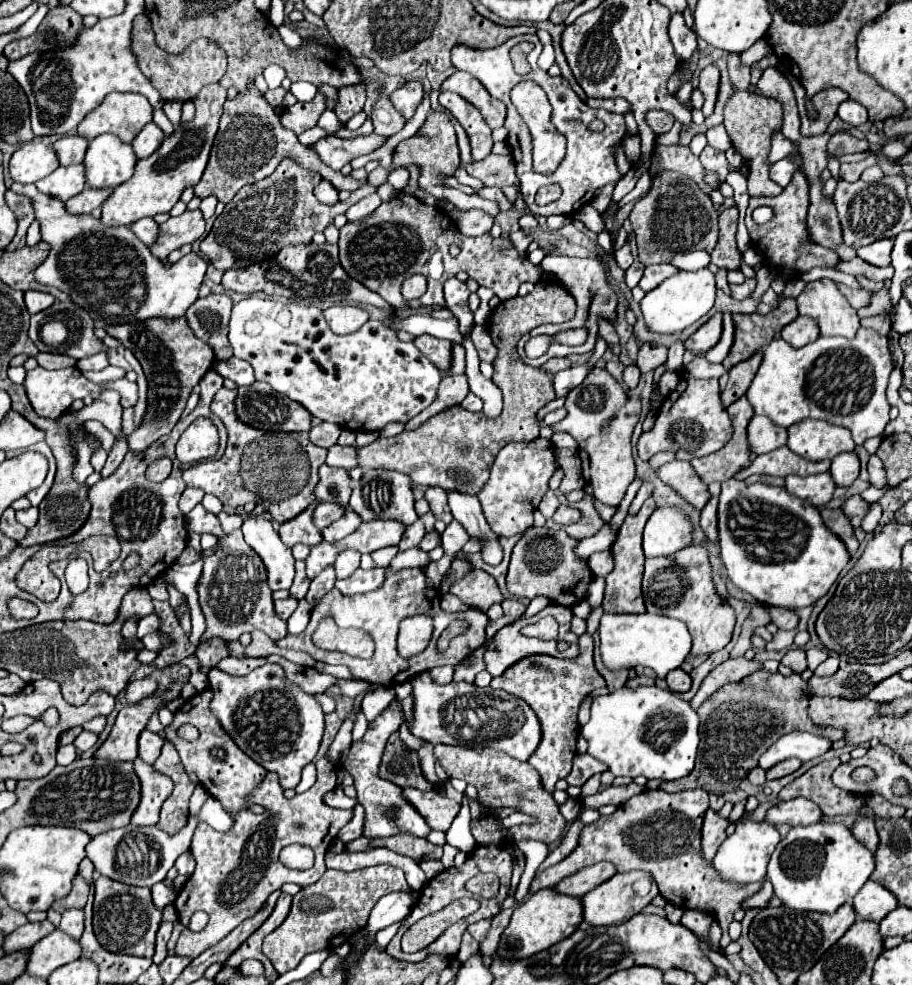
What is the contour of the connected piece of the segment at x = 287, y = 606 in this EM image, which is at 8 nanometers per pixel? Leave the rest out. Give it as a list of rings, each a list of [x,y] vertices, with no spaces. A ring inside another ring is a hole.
[[[289,597],[289,599],[283,599],[283,601],[275,601],[275,611],[283,621],[287,621],[291,617],[291,613],[297,609],[297,603],[299,601],[295,597]]]

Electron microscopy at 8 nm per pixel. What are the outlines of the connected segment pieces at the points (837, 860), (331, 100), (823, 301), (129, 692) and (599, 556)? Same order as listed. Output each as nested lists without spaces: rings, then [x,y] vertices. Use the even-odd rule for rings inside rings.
[[[825,821],[807,827],[791,827],[771,855],[767,879],[773,883],[775,895],[785,907],[795,911],[835,913],[857,895],[873,869],[875,859],[871,851],[865,849],[845,825]]]
[[[321,83],[317,87],[317,91],[325,95],[325,105],[329,105],[329,109],[333,109],[333,105],[337,105],[337,89],[335,87],[331,87],[327,83]]]
[[[831,279],[807,283],[803,293],[797,297],[797,309],[799,315],[815,319],[825,337],[839,335],[853,339],[861,327],[857,311],[847,303]]]
[[[139,679],[139,681],[131,681],[125,689],[125,699],[129,703],[139,703],[141,699],[149,697],[153,691],[157,689],[157,683],[153,679]]]
[[[611,551],[593,553],[593,555],[587,559],[587,563],[589,563],[589,569],[591,569],[591,573],[593,573],[595,577],[605,577],[605,575],[613,569]]]

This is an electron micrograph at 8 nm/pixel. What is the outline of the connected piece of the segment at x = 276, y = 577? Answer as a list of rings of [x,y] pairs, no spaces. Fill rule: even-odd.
[[[245,517],[241,531],[247,545],[261,557],[271,591],[289,589],[295,577],[295,559],[291,549],[279,539],[271,521],[263,517]]]

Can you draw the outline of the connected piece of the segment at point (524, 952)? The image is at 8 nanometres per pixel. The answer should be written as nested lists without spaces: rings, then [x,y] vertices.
[[[541,889],[533,893],[529,901],[519,905],[511,917],[511,923],[503,931],[497,947],[497,957],[501,959],[525,959],[535,953],[541,953],[555,945],[557,941],[567,939],[571,933],[577,931],[579,923],[583,921],[583,909],[581,899],[555,893],[553,889]]]

